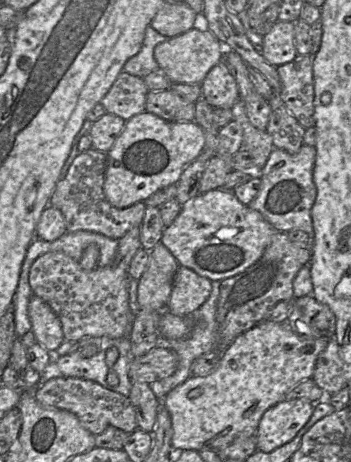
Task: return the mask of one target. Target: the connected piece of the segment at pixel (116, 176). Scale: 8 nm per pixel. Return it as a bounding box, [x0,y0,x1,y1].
[104,111,206,209]

